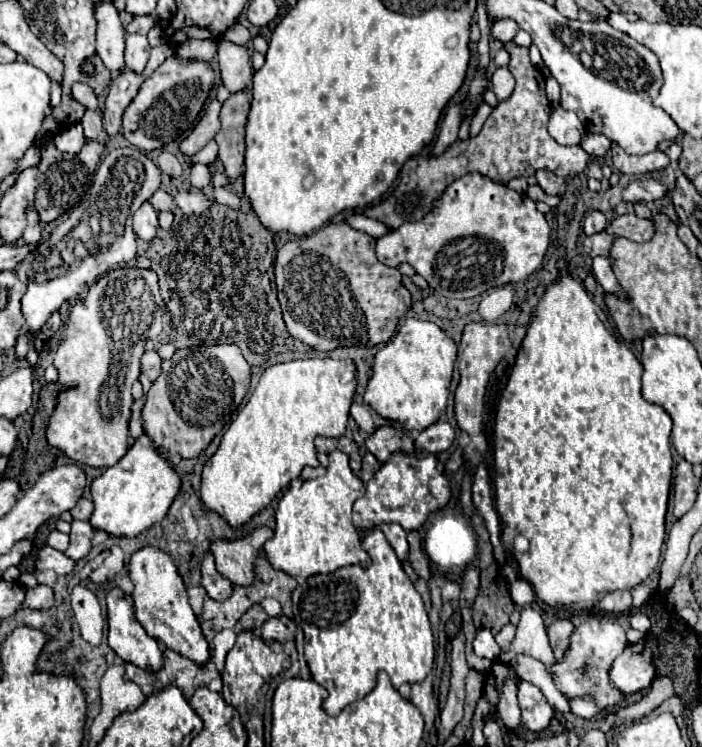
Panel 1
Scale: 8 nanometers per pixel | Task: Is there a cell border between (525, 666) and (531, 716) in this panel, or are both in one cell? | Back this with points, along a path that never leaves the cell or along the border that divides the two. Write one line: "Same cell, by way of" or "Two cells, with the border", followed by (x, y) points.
Two cells, with the border (521, 680), (538, 686), (557, 714)

